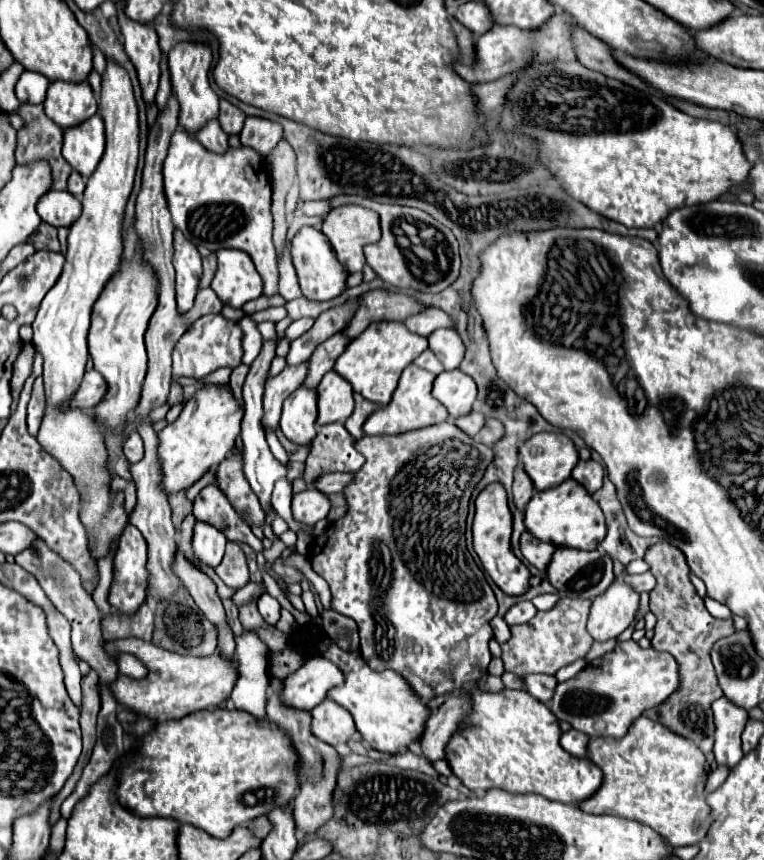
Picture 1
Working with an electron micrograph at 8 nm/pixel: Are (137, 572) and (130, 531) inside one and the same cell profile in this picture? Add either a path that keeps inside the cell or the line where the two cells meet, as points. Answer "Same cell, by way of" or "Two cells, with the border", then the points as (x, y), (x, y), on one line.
Same cell, by way of (132, 568), (124, 547)

